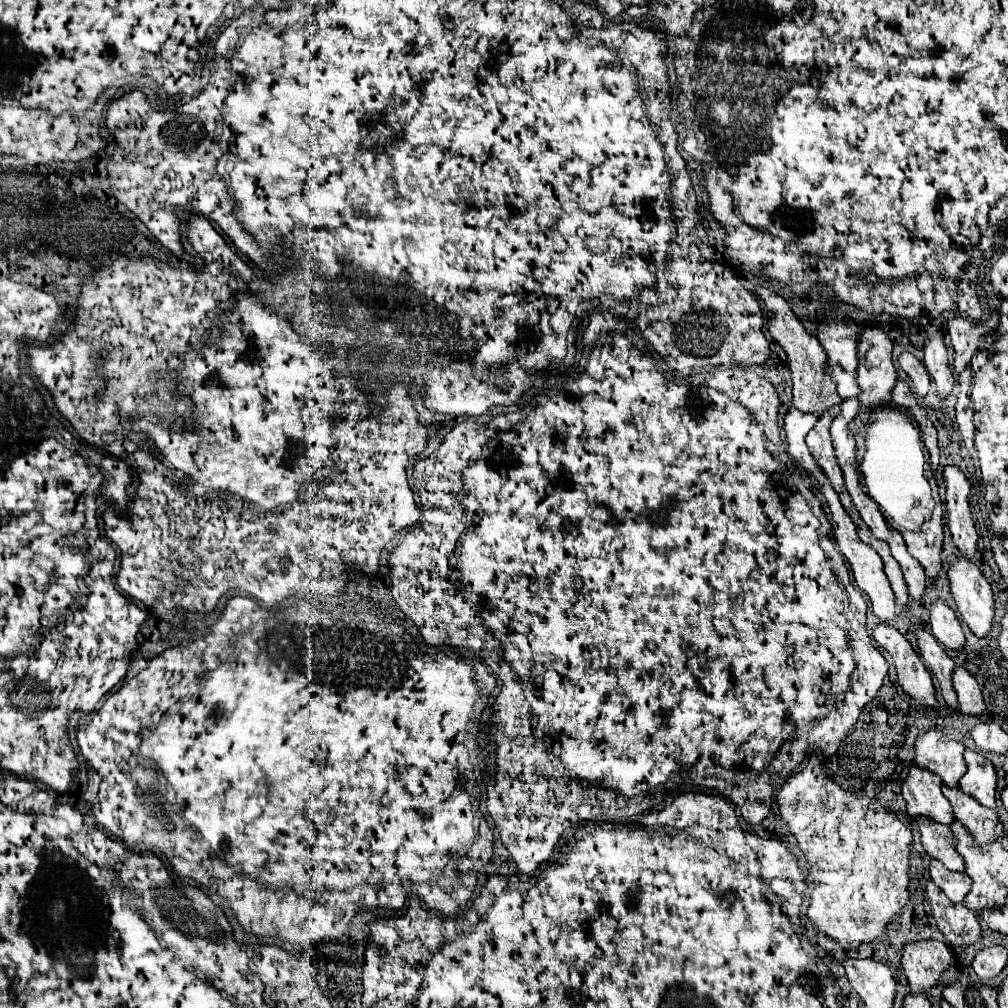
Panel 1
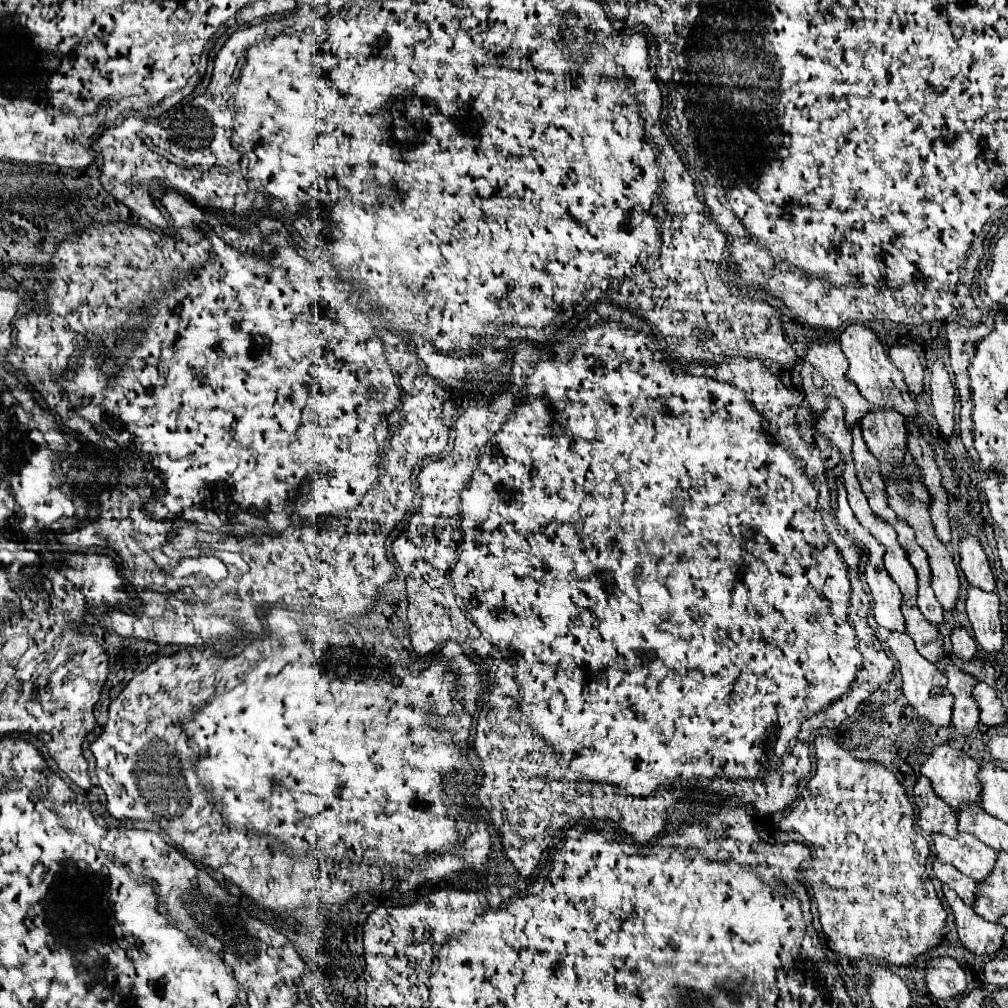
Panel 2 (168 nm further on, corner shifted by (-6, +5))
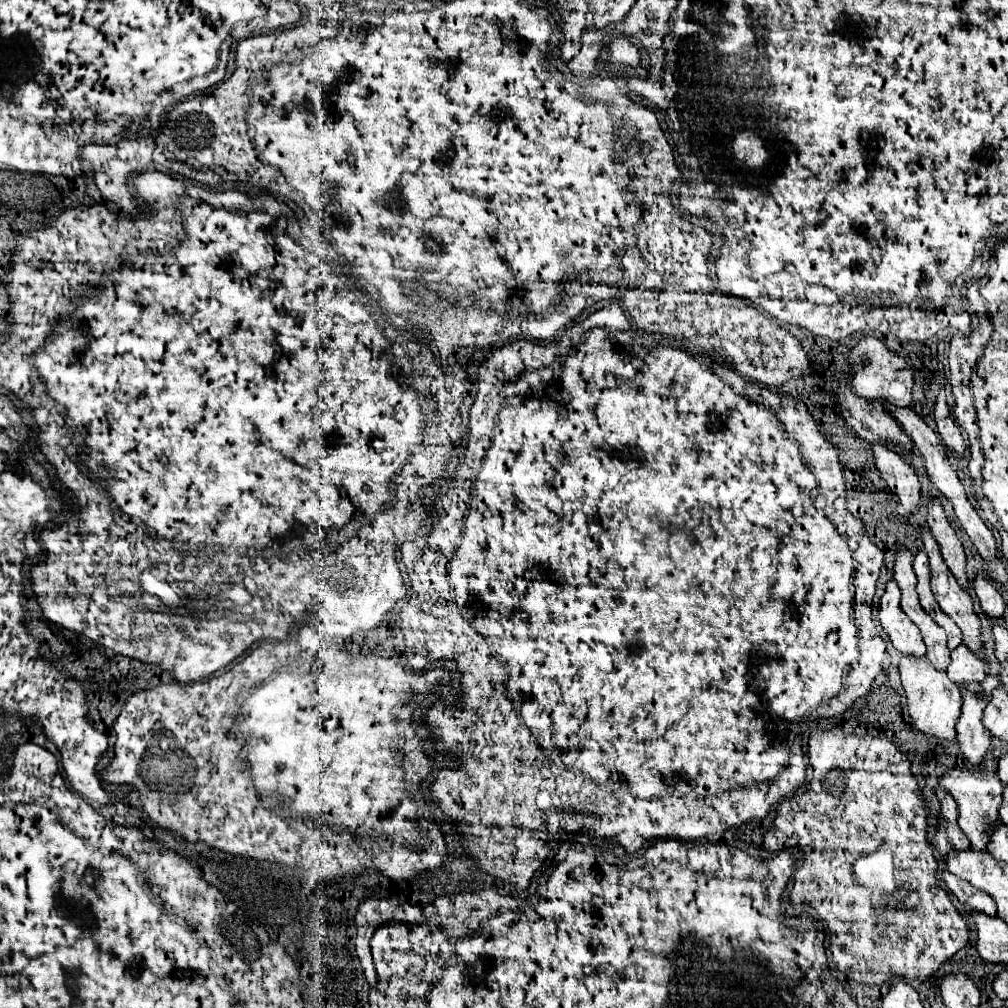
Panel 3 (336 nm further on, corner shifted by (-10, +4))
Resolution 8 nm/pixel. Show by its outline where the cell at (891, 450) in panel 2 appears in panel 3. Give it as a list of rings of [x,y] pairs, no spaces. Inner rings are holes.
[[[873,444],[873,454],[881,478],[887,482],[889,490],[897,494],[905,512],[913,514],[921,504],[921,488],[911,462],[903,454],[897,454],[883,444]]]

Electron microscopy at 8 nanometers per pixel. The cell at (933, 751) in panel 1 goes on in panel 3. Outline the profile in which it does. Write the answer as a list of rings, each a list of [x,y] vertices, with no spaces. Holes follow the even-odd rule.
[[[953,768],[947,770],[939,782],[959,804],[959,826],[965,832],[965,836],[971,840],[971,848],[983,852],[985,844],[989,844],[989,828],[999,822],[999,806],[1001,806],[1001,792],[1003,786],[997,780],[995,772],[987,772],[981,768],[975,770],[963,770]]]

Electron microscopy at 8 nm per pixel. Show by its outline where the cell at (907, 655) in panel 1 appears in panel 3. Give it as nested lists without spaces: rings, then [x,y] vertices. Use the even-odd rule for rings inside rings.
[[[901,656],[899,672],[907,694],[909,716],[915,728],[927,736],[935,736],[941,740],[955,740],[955,734],[957,734],[955,724],[961,716],[963,698],[961,698],[961,690],[947,678],[947,672],[935,670],[927,658],[919,660],[919,658],[907,658],[907,656]]]

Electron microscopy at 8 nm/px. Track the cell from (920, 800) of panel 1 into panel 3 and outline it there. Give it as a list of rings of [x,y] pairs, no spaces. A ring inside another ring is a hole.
[[[937,788],[935,794],[941,802],[941,810],[937,814],[937,834],[931,844],[941,854],[941,858],[947,860],[951,852],[967,850],[969,838],[961,832],[957,824],[957,802],[949,796],[949,792],[945,792],[945,788]]]

